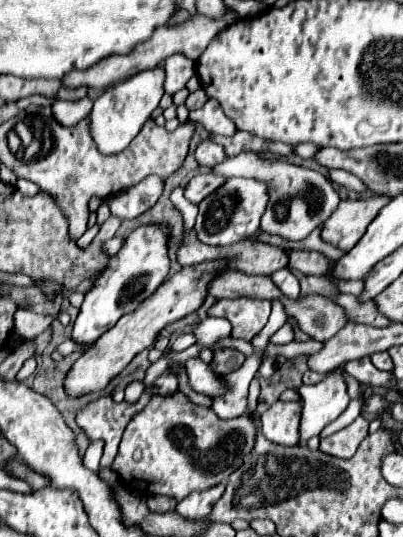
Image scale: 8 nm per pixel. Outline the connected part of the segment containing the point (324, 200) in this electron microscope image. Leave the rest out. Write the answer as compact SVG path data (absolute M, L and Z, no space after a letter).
M243 151L235 157L227 157L221 165L213 167L213 173L223 177L267 177L267 193L269 203L267 211L261 217L261 231L281 235L289 241L305 239L315 227L323 225L325 219L335 211L339 205L339 195L333 191L331 181L311 169L291 165L281 159L263 159L255 151Z

